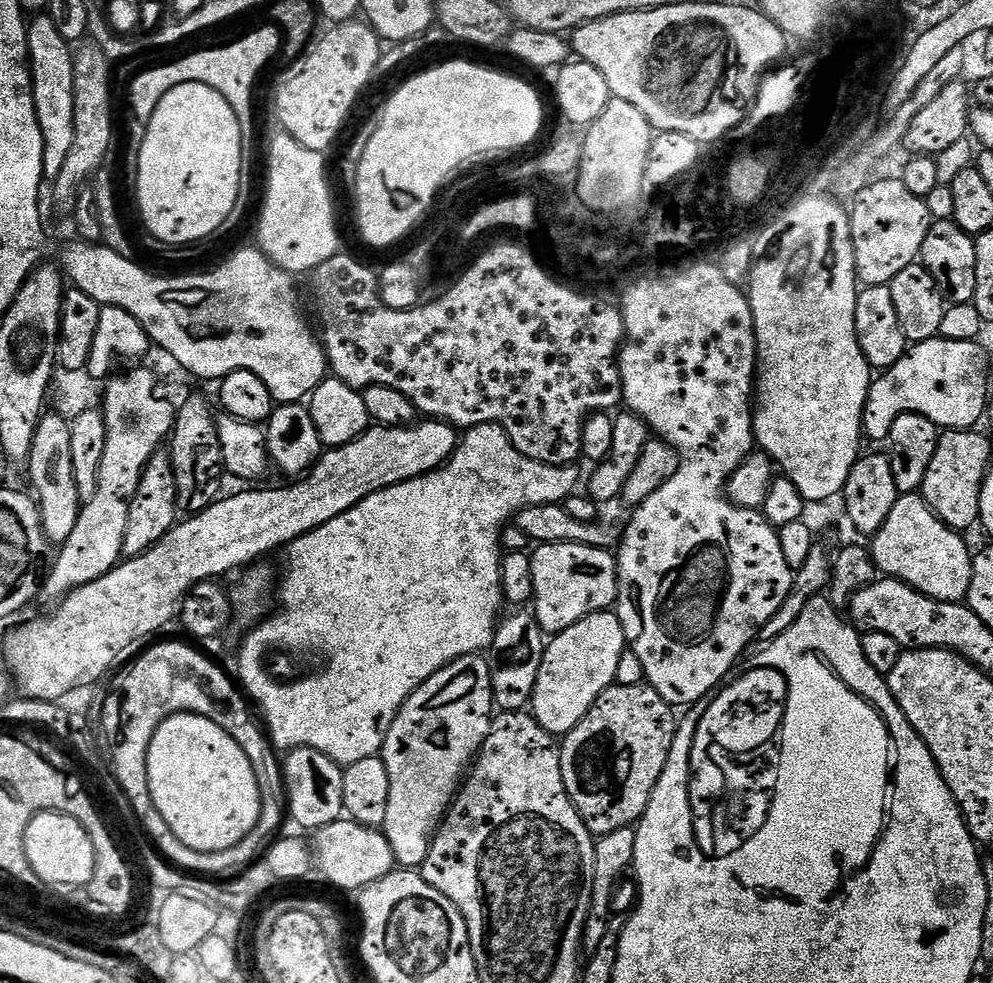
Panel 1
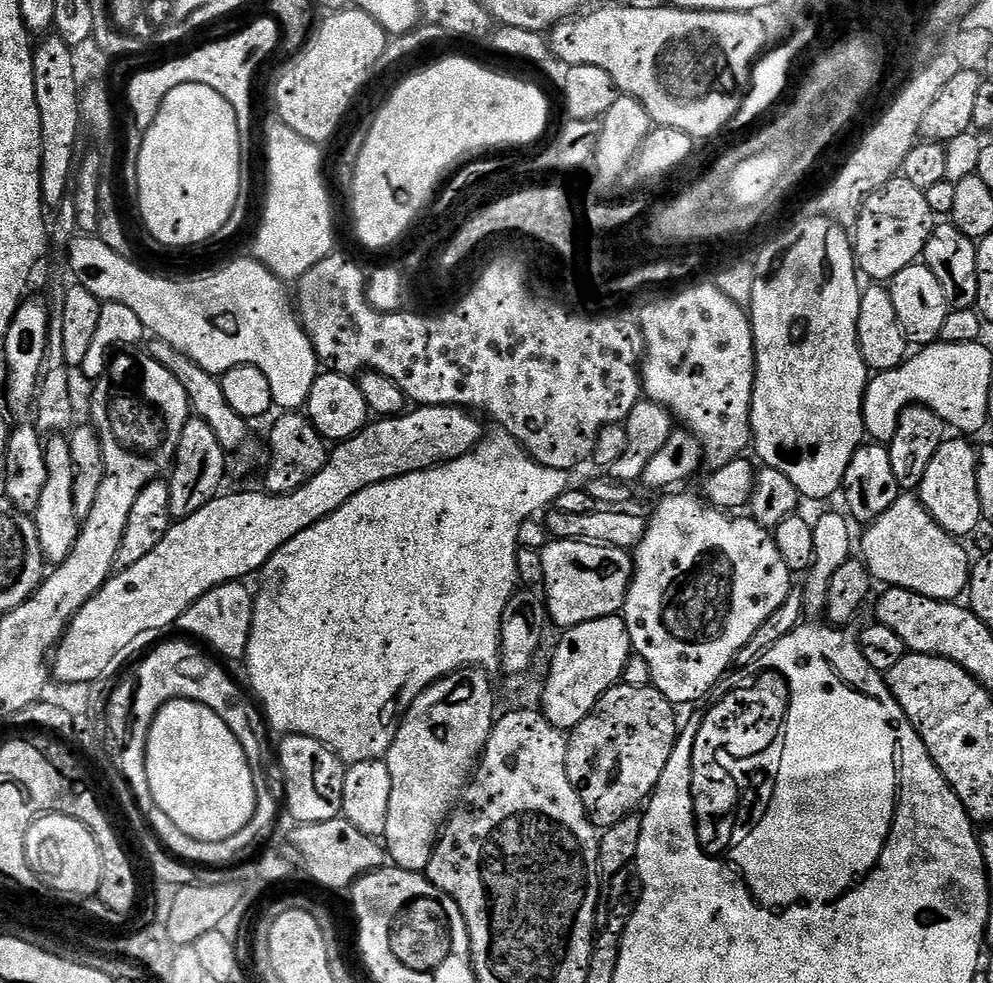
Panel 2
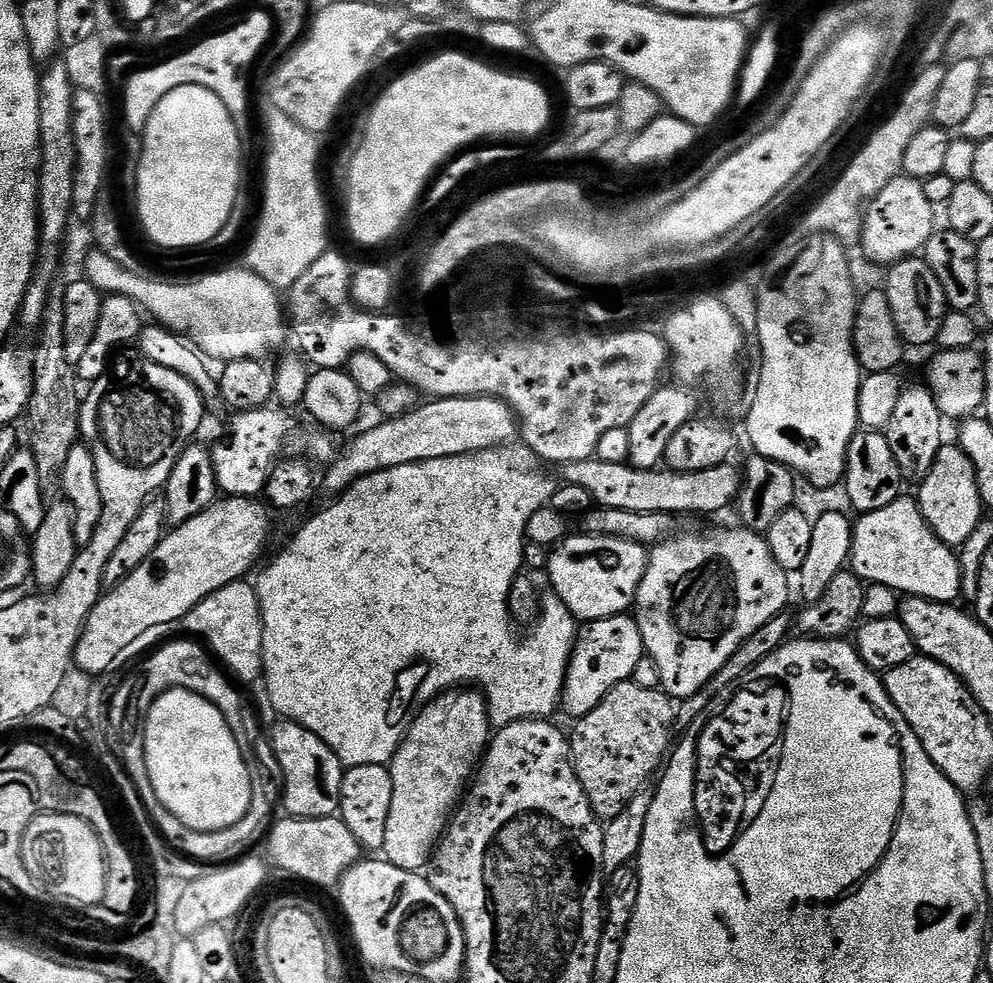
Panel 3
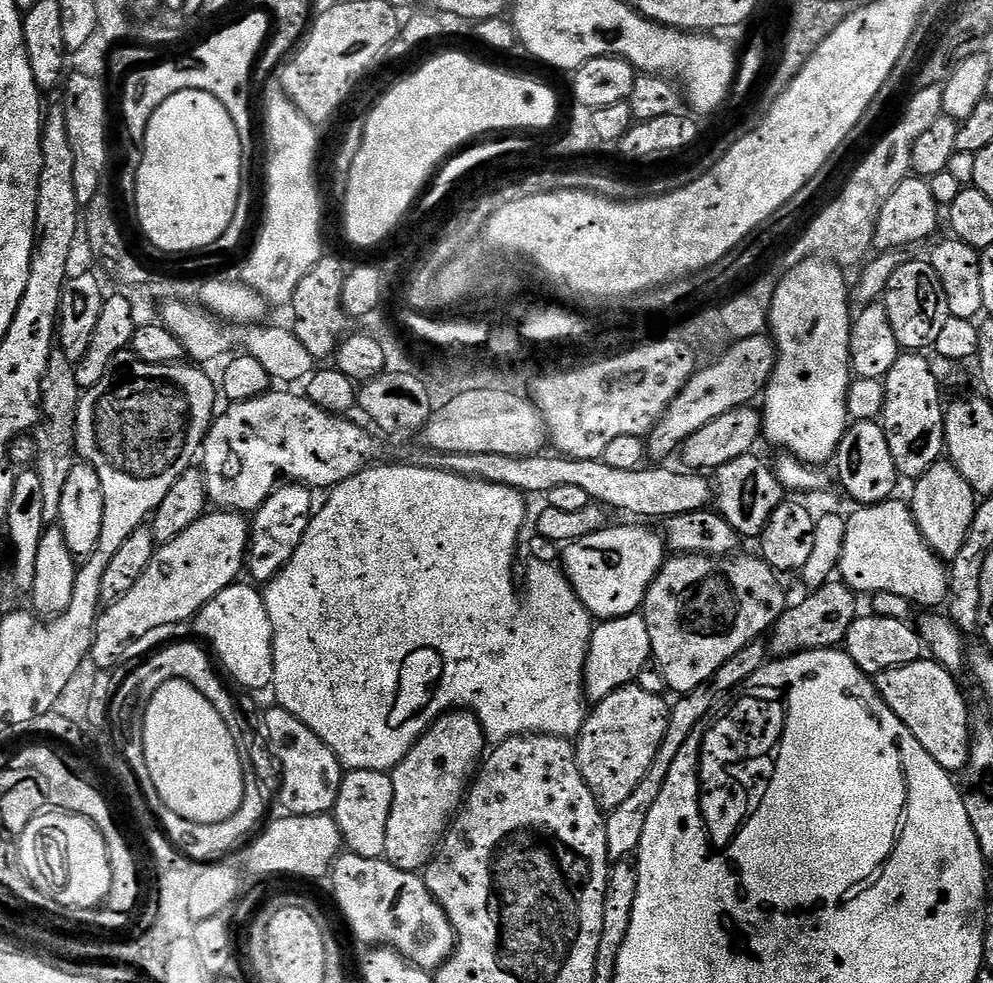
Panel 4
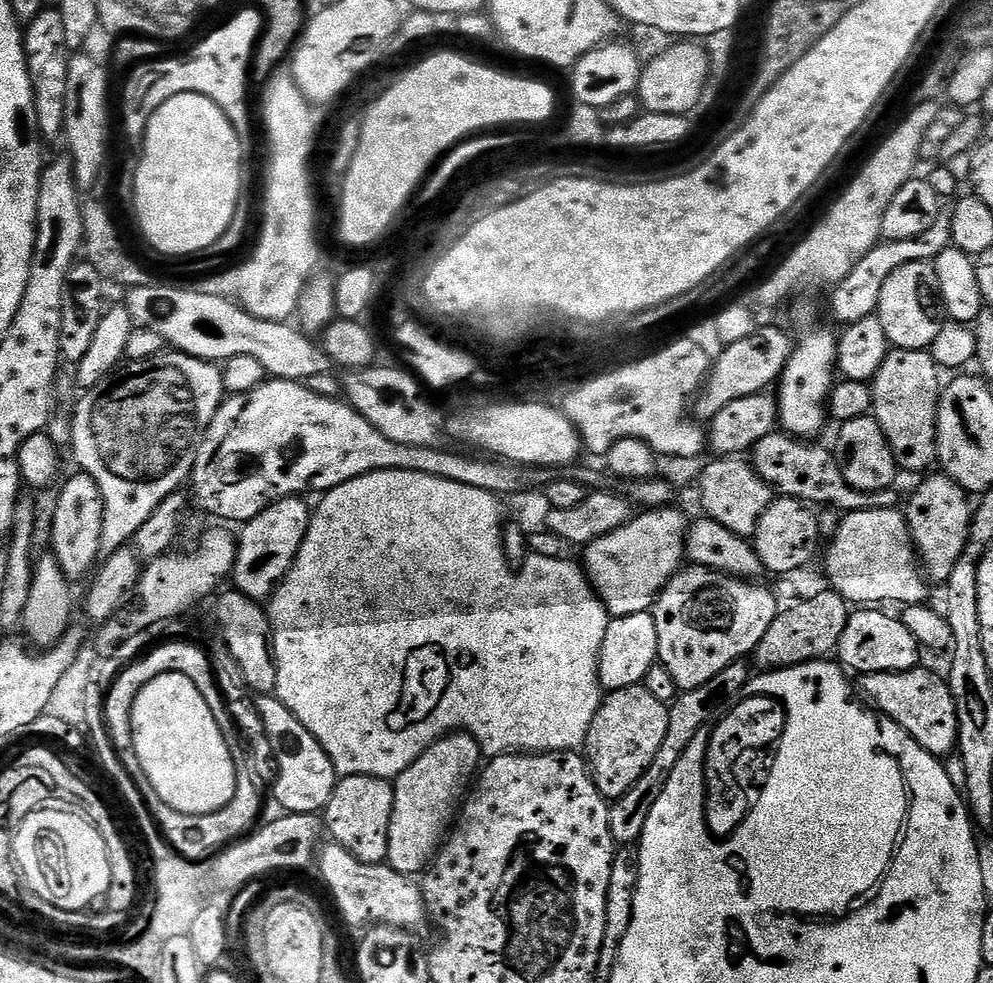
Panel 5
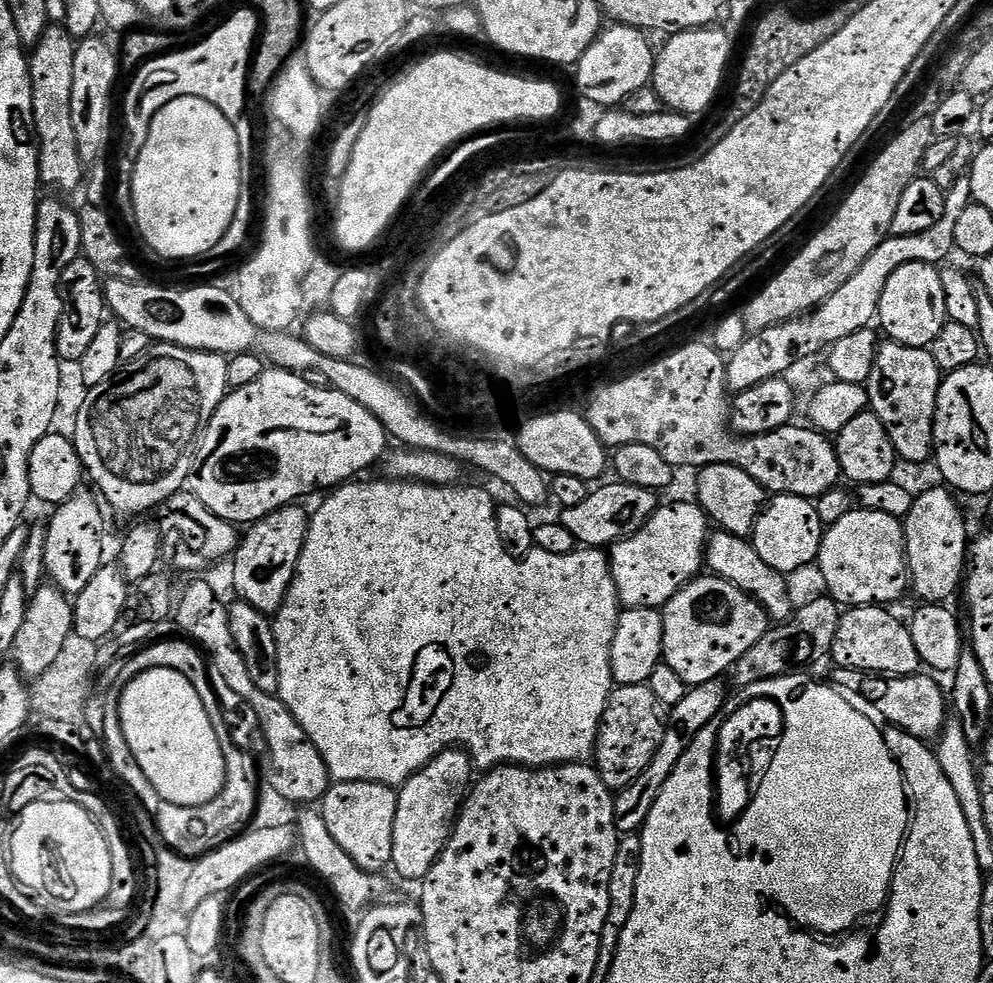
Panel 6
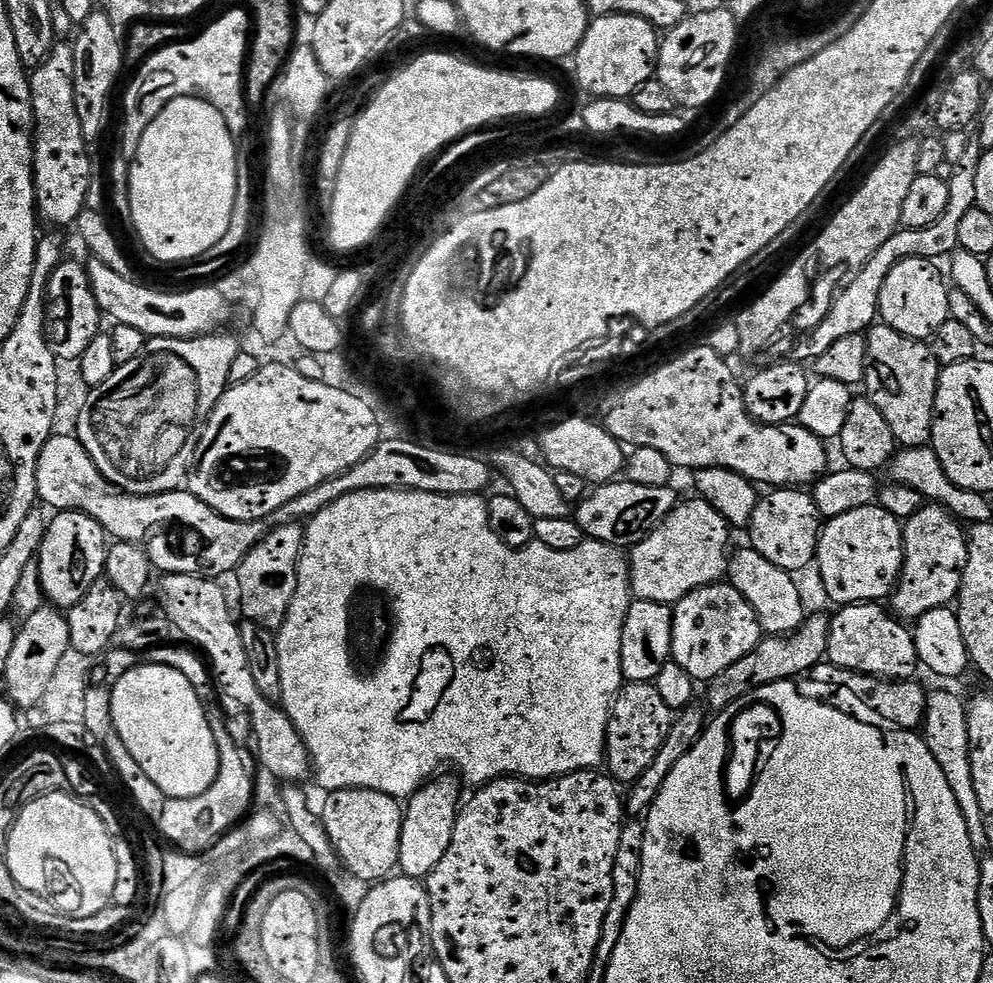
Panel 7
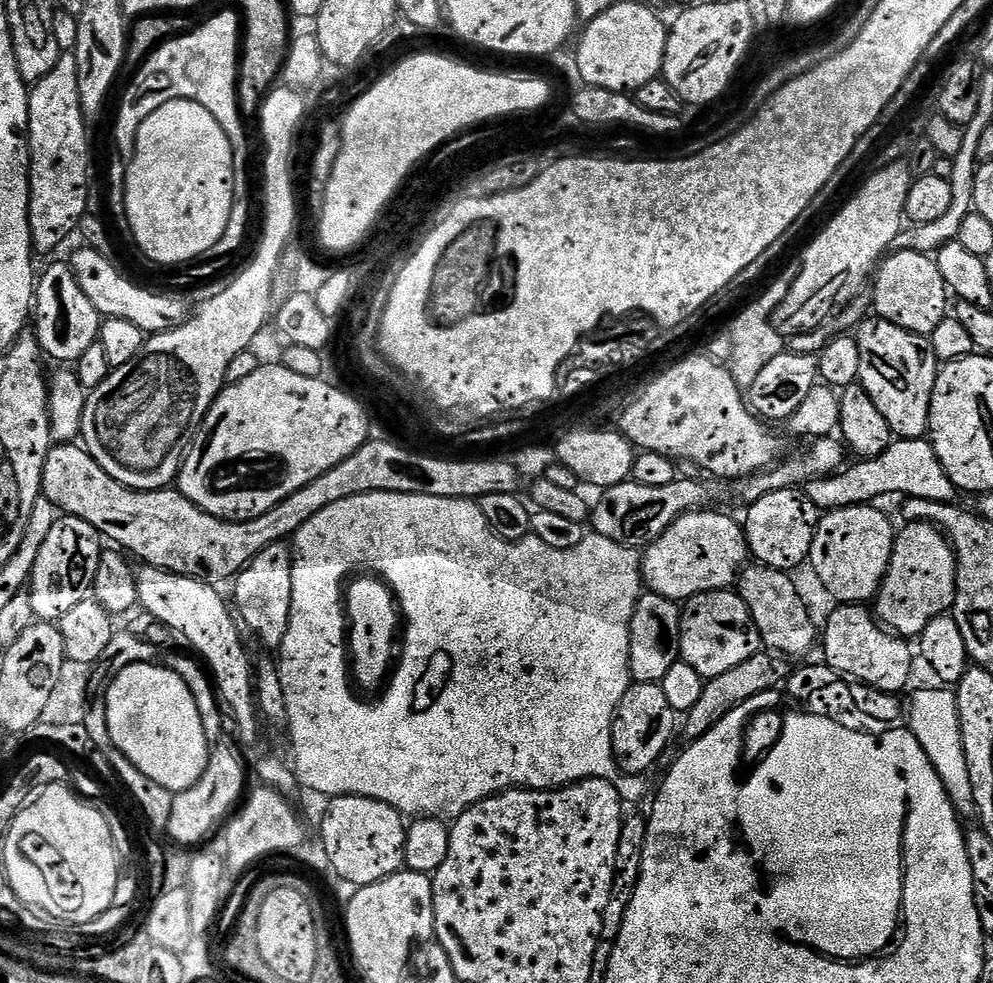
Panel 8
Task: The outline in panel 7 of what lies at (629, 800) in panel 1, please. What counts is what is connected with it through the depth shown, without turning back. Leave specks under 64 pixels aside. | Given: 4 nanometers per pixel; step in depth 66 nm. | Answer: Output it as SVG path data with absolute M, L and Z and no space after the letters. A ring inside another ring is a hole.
M625 683L612 703L606 742L604 743L604 758L607 775L621 785L630 786L654 762L658 750L662 750L662 742L666 742L666 734L670 734L670 726L674 719L674 709L666 706L655 683L634 684Z

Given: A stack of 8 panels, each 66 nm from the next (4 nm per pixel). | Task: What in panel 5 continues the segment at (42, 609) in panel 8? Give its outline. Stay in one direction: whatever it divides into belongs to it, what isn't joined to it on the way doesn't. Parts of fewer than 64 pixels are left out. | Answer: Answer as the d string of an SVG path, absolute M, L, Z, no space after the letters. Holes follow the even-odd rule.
M83 474L75 475L65 482L64 489L55 497L57 513L54 516L50 548L56 559L60 561L68 579L79 582L84 575L87 577L97 567L98 561L101 559L100 543L102 542L102 522L104 521L104 499L100 496L94 478Z

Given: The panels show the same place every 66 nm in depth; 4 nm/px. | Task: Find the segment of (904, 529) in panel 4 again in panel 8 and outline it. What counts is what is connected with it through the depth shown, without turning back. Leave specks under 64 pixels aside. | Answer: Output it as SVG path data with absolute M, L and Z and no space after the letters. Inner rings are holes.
M855 504L853 508L833 508L825 511L816 527L810 566L817 572L840 604L868 602L880 591L880 584L892 561L897 529L892 528L888 516L876 506Z

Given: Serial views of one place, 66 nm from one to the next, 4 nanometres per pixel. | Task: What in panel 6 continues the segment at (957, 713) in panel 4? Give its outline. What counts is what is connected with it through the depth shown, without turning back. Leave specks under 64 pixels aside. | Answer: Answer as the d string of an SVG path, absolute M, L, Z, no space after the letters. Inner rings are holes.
M875 674L861 675L859 707L871 710L885 725L900 728L903 732L908 732L925 742L935 741L943 731L945 721L949 719L950 708L946 703L945 689L943 692L938 681L924 675L890 677Z

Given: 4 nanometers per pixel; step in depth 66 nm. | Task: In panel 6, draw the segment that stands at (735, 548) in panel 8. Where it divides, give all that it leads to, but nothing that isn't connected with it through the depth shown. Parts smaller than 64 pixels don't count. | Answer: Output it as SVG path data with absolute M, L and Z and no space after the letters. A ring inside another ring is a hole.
M684 500L677 504L661 503L638 534L611 545L612 577L624 608L663 609L678 590L701 575L706 564L710 521L699 503L691 503Z

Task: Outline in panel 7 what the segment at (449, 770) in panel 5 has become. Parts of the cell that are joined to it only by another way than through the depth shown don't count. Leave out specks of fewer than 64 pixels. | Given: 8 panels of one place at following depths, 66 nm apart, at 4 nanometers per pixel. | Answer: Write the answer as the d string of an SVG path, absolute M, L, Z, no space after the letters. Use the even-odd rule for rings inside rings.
M437 775L423 784L414 795L408 797L402 822L399 871L412 879L426 878L442 862L442 854L450 850L450 838L454 838L454 826L462 807L462 784L455 775Z

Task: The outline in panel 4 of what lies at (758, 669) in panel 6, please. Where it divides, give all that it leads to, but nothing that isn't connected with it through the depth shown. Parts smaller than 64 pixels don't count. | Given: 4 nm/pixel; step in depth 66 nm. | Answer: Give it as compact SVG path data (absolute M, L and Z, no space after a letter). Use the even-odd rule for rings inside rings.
M833 578L813 587L805 600L796 605L785 607L783 614L776 620L767 637L768 651L773 657L792 656L795 652L809 652L823 648L835 648L843 645L850 626L856 621L857 593L853 592L843 580Z

